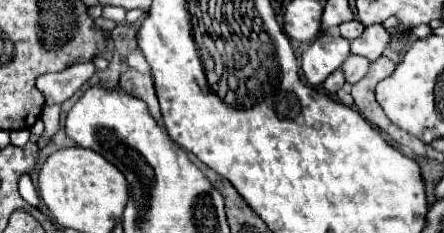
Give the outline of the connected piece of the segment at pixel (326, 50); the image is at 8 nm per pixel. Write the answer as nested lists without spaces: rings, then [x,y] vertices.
[[[321,34],[305,52],[303,52],[303,74],[311,86],[319,86],[325,78],[341,68],[349,56],[349,40],[341,36]]]

